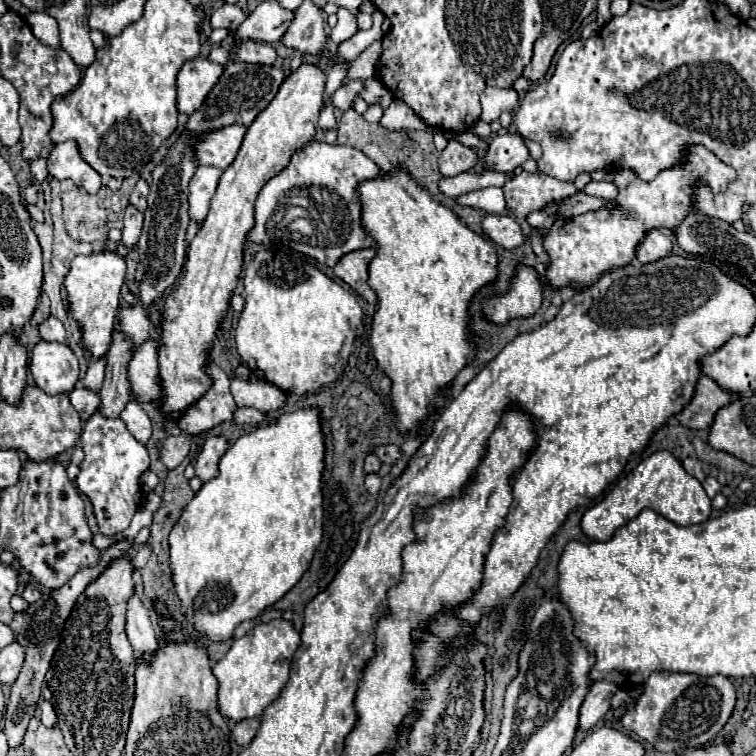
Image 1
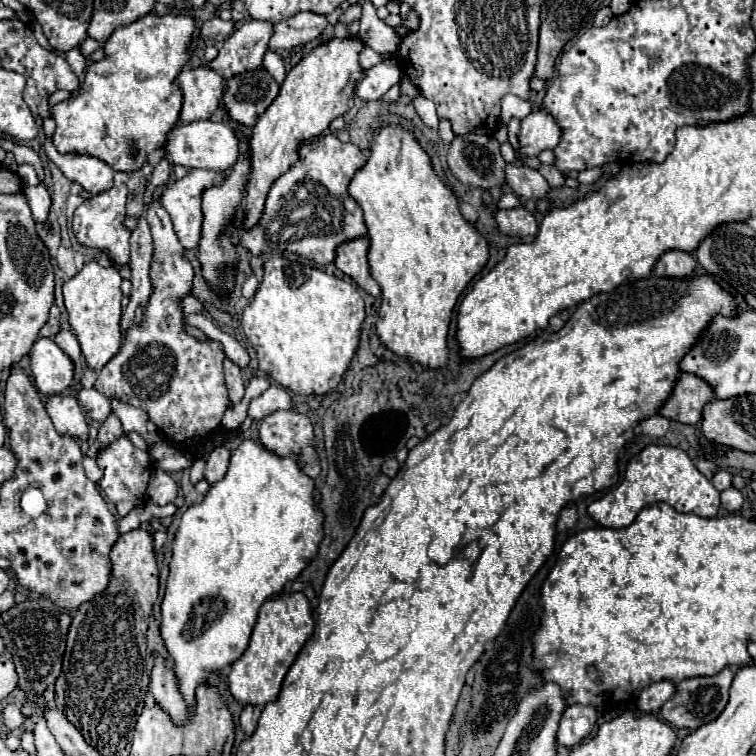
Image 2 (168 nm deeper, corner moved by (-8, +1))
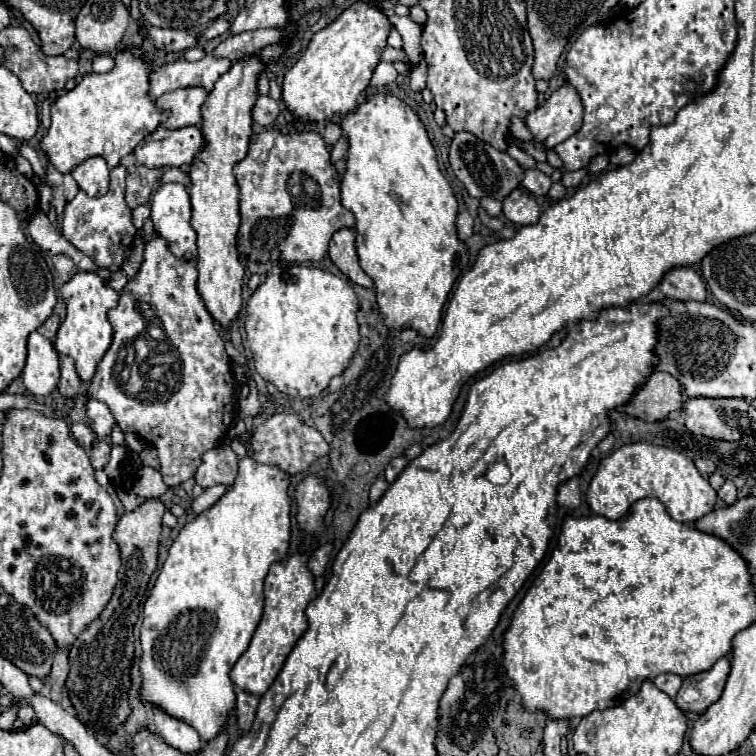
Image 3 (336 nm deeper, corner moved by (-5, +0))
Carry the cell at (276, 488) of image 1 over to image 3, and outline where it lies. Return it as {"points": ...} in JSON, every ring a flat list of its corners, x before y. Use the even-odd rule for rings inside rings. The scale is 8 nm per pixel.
{"points":[[249,456,239,460,237,478,227,488,227,492,211,508,199,512,195,516,195,520,187,522,181,528,179,536,173,540,173,546,169,548,169,556,167,556,163,568,161,568,161,574,159,574,157,582,155,582,155,586,151,590,151,596,147,598,147,602,143,606,143,624,141,624,143,690,141,690,141,698,143,698,143,702,159,706,167,714,191,724,205,742,219,734,219,730,225,724,225,718,227,718,229,710,235,706,235,694,233,694,233,682,229,680,229,670,235,666,239,656,247,650,247,646,251,642,251,636,253,636,253,632,255,632,255,628,257,628,257,624,261,620,261,612,263,612,263,580,265,580,271,564,283,562,289,556,289,544,291,544,291,496,289,496,289,488,291,488,291,476,285,470,279,470,275,466,257,464]]}

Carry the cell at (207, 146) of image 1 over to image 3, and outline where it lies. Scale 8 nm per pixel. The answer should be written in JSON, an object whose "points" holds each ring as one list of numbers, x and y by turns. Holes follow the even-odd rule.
{"points":[[185,126,177,130,159,128,149,134,137,148,135,156,143,166,165,168,165,166,189,166,197,154,205,148,205,136,199,126]]}

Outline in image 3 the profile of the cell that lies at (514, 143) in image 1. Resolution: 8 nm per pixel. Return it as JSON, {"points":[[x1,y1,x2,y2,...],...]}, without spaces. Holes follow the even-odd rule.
{"points":[[563,84,539,110,527,114,525,126,545,148,555,148,579,130,581,118,583,106,579,94,575,94,575,88]]}

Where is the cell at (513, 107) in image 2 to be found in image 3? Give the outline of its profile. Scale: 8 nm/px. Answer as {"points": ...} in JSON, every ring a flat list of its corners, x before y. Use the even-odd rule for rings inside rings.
{"points":[[513,116,511,118,511,134,513,134,513,138,515,140,523,140,523,142,533,142,533,136,529,134,529,130,525,128,525,124,523,124,523,120,521,118,517,118,517,116]]}

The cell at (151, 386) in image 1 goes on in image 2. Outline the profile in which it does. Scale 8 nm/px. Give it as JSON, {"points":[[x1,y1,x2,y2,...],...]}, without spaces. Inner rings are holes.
{"points":[[152,201,146,209,146,221,154,237,154,255,150,263,152,295,142,321,124,333,120,351,98,371,94,389,108,399,120,399,126,405,146,411,148,419,166,441,187,439,190,446,193,441,188,437,206,435,220,427,222,415,230,405,222,371,226,355,218,341,200,341,184,329,186,321,180,301,192,293,194,271,184,257,184,247,172,229,170,215,160,201]]}

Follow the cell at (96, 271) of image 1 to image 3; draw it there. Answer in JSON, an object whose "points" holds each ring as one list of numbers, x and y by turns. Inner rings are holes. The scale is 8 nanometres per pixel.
{"points":[[77,272,69,282,61,288,63,302,67,306,67,318,57,332,57,340,53,348,59,354,71,354,75,358,77,374,83,382,91,382,97,364,101,362,103,354,109,350,113,342,113,328,107,320,107,312,119,304,119,292,113,290,107,280,97,276,95,272]]}

